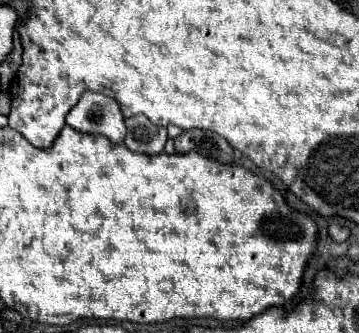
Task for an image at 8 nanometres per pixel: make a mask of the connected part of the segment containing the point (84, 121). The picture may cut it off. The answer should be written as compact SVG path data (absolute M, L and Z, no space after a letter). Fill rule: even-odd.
M84 91L78 105L70 109L70 119L66 119L66 125L80 133L102 133L112 143L122 143L126 135L124 115L114 103L114 99Z

